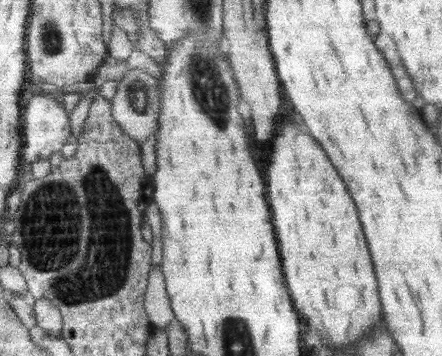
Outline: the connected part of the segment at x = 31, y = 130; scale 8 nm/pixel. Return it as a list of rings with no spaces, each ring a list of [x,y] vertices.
[[[40,93],[28,100],[23,112],[23,161],[30,164],[48,161],[50,156],[58,150],[62,150],[68,144],[68,138],[73,134],[71,118],[56,100],[48,98],[48,94]]]

